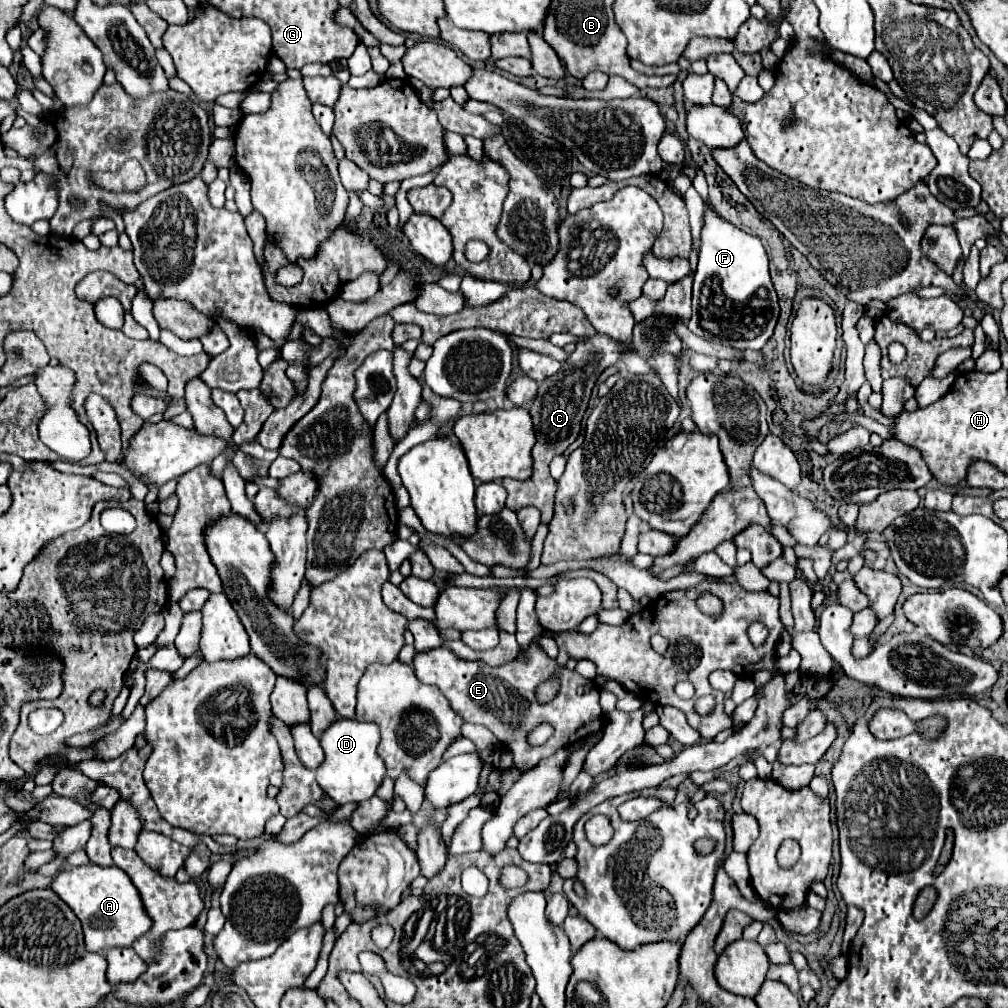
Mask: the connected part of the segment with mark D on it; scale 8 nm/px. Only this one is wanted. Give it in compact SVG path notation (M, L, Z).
M340 718L322 736L322 748L326 754L324 764L316 770L316 780L326 796L330 796L338 806L348 802L362 802L376 794L384 780L386 768L376 748L380 744L380 730L376 724Z

